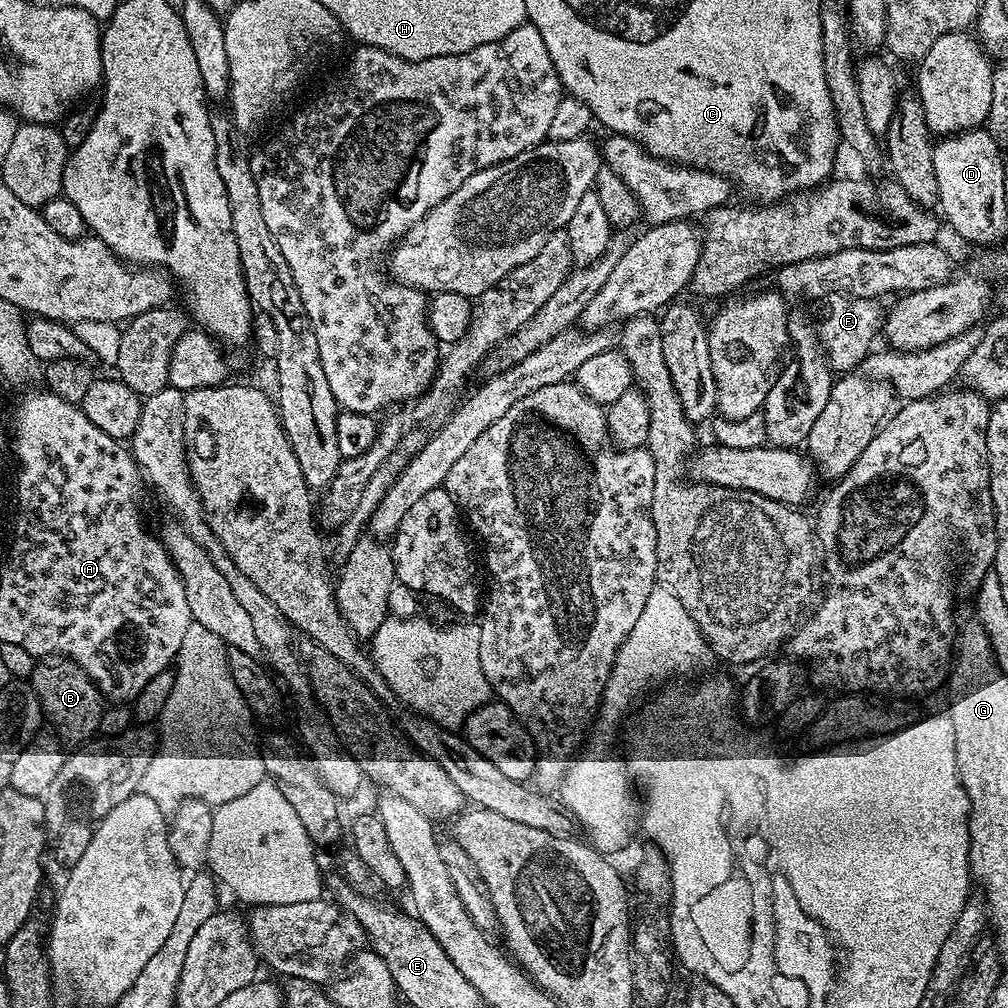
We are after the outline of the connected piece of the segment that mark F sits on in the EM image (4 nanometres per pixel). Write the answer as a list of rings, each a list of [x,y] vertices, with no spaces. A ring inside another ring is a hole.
[[[837,294],[827,297],[819,305],[821,306],[820,320],[818,316],[814,327],[824,359],[827,360],[828,367],[833,373],[848,374],[859,369],[869,352],[873,351],[872,339],[878,336],[882,328],[882,312],[880,316],[880,308],[876,304],[879,303],[867,296]]]

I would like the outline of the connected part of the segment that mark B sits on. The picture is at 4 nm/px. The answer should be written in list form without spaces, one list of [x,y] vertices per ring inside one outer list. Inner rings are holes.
[[[48,658],[37,664],[40,665],[33,670],[30,683],[40,703],[43,719],[47,723],[49,720],[56,727],[57,734],[69,740],[72,746],[87,741],[99,729],[100,716],[106,707],[96,684],[72,660]]]

